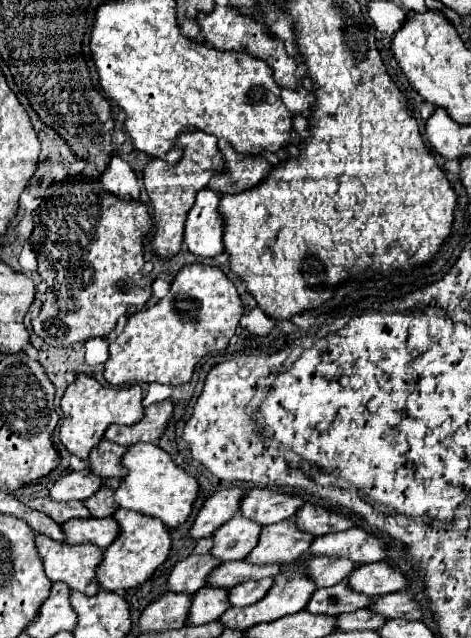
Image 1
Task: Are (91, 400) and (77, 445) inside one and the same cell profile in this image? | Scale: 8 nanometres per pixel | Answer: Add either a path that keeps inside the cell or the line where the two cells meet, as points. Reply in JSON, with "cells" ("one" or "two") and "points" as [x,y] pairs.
{"cells":"one","points":[[73,444]]}

